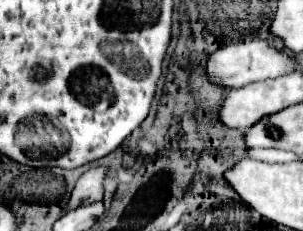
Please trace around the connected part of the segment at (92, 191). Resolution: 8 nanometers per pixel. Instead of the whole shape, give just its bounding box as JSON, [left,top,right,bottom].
[65,166,107,210]

